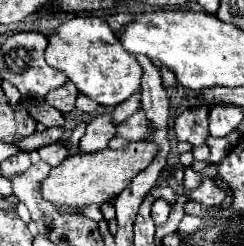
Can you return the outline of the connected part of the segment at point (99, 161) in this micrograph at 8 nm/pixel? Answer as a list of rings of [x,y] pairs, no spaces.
[[[148,140],[132,142],[124,150],[108,148],[92,154],[78,152],[74,156],[68,156],[60,166],[50,170],[48,178],[40,186],[40,194],[44,200],[56,206],[70,206],[74,210],[82,210],[84,206],[90,204],[102,206],[110,202],[114,196],[118,196],[132,182],[132,178],[150,164],[154,154],[156,154],[156,146]]]

